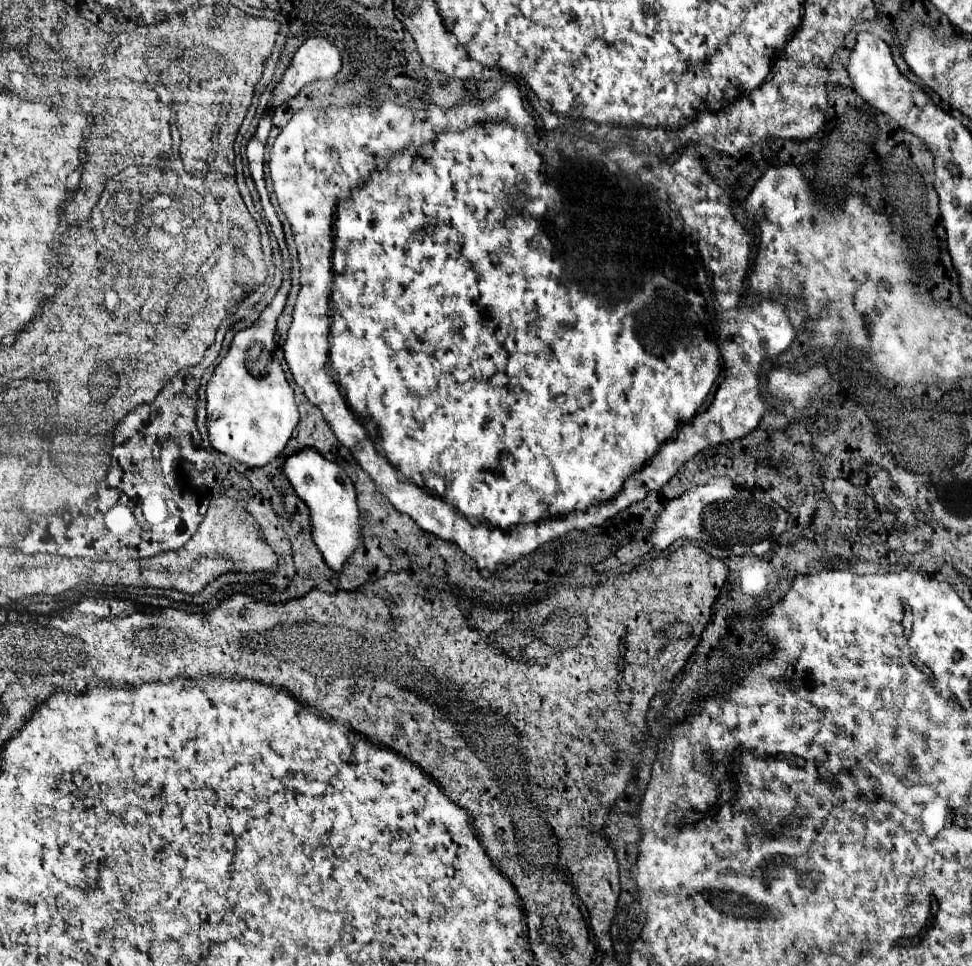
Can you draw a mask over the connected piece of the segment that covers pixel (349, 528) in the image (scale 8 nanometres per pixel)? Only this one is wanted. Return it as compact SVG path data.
M312 449L298 451L284 463L284 473L290 479L296 495L308 505L312 521L312 539L320 549L326 565L332 571L342 571L348 557L356 551L362 541L360 511L356 507L356 491L344 469L324 459Z

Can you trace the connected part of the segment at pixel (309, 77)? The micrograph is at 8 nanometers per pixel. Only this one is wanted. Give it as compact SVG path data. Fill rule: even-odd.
M322 37L306 39L294 53L294 59L284 73L284 79L274 89L274 95L296 97L298 91L316 79L330 79L342 67L340 51Z

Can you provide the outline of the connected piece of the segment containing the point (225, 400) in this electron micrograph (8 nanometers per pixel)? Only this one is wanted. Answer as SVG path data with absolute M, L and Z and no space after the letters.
M256 321L252 327L238 331L232 339L232 347L228 355L218 363L206 387L208 433L210 433L212 447L250 467L264 467L272 463L286 447L300 419L294 401L294 389L288 385L280 361L274 357L274 349L276 349L274 331L276 331L276 321Z

